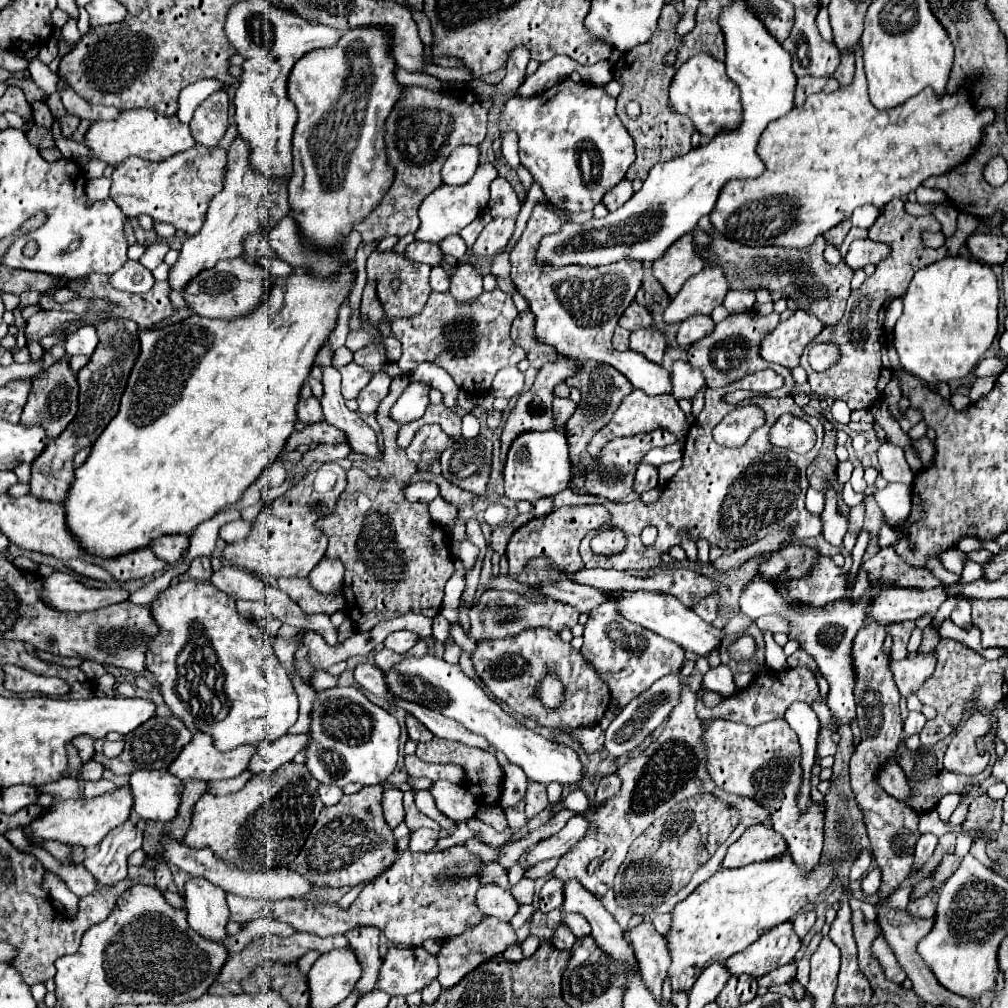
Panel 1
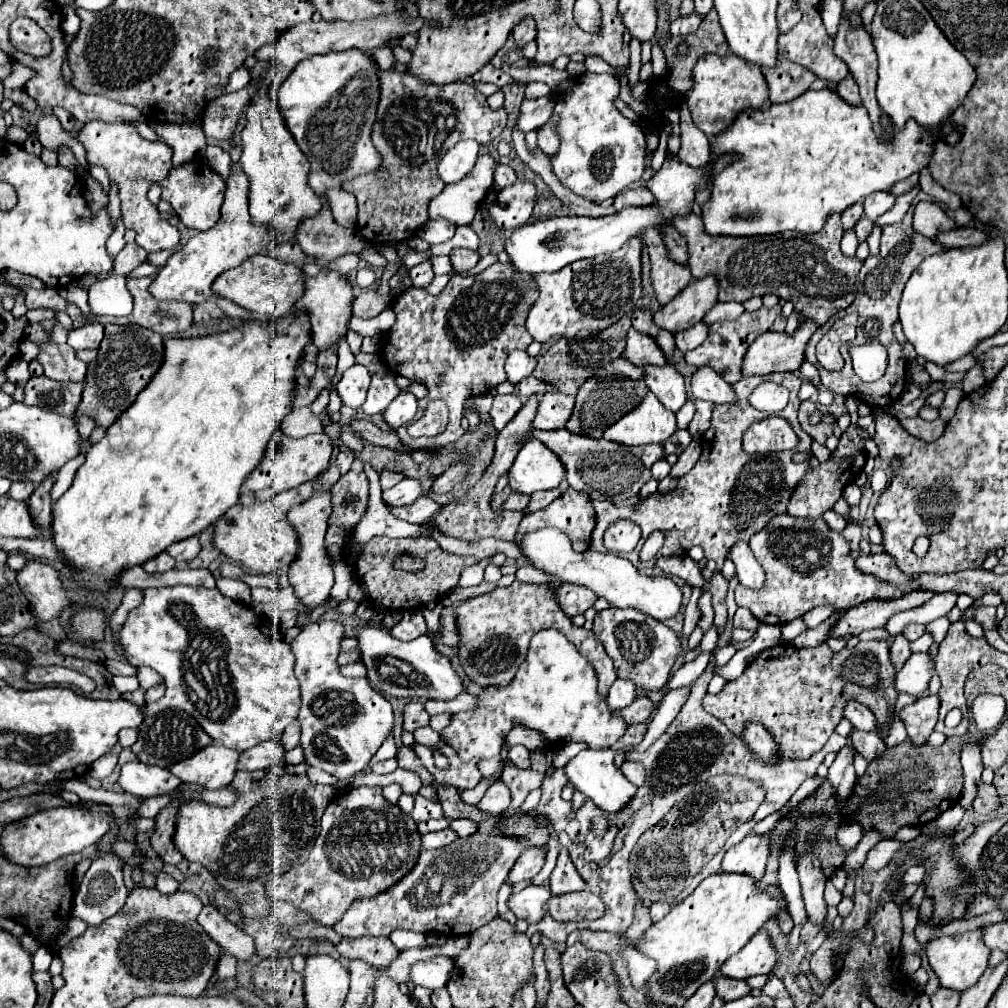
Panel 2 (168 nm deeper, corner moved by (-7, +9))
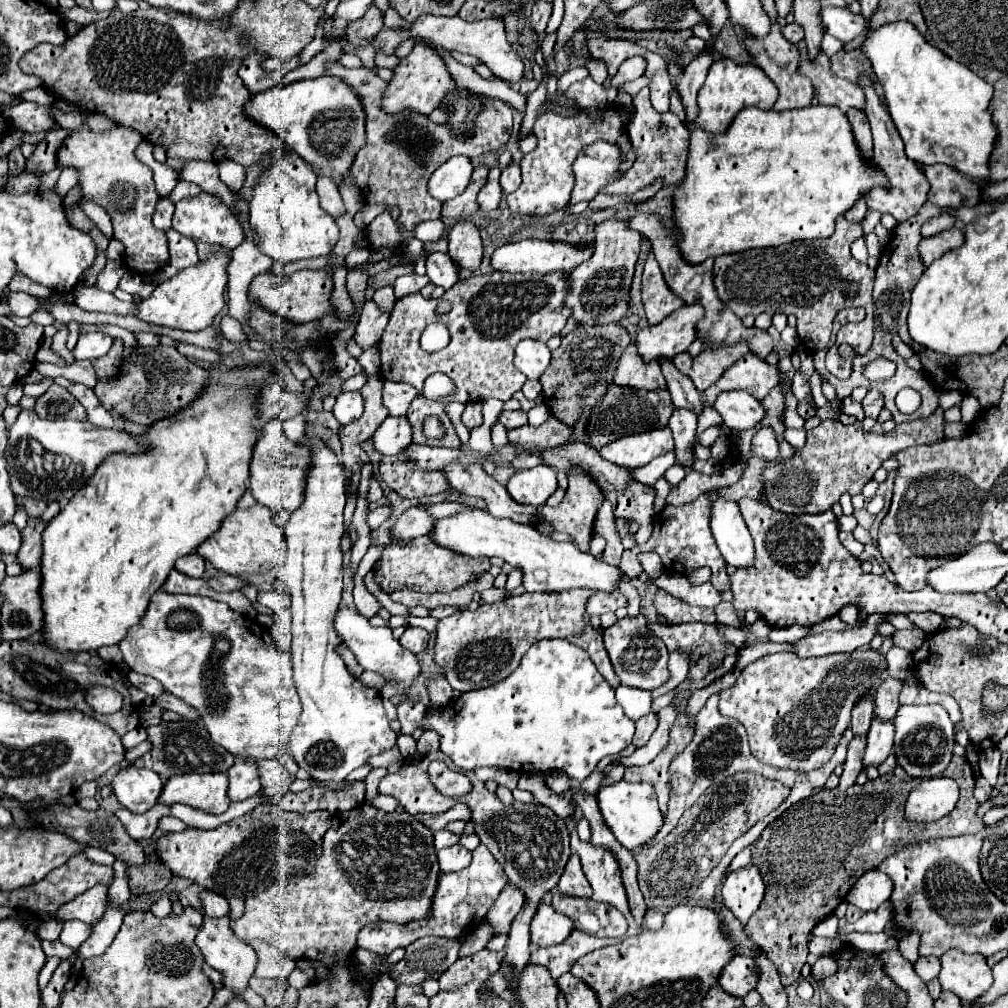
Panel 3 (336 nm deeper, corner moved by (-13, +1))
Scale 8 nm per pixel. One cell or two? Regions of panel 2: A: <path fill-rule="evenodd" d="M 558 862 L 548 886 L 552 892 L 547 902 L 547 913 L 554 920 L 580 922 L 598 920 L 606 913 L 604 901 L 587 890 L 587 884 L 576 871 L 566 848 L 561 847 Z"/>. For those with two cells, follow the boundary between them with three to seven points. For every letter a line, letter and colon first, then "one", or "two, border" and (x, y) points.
A: two, border (586, 889), (569, 892), (553, 895)

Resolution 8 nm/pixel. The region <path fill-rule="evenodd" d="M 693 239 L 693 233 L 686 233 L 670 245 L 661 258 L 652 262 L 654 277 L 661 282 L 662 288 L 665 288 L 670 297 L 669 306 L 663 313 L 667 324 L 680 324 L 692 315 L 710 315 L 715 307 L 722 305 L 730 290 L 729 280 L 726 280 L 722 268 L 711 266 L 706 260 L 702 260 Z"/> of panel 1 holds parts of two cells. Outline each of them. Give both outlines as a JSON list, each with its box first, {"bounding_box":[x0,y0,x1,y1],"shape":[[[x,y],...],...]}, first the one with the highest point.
[{"bounding_box":[652,233,707,298],"shape":[[[686,233],[670,245],[661,258],[652,262],[654,277],[661,282],[670,298],[676,297],[685,281],[702,271],[707,264],[699,256],[699,248],[693,239],[693,233]]]},{"bounding_box":[663,263,729,324],"shape":[[[707,263],[702,271],[685,281],[676,297],[670,298],[669,306],[665,308],[663,313],[664,321],[667,324],[680,324],[685,318],[692,315],[710,315],[715,307],[722,305],[729,290],[729,280],[726,280],[722,268]]]}]

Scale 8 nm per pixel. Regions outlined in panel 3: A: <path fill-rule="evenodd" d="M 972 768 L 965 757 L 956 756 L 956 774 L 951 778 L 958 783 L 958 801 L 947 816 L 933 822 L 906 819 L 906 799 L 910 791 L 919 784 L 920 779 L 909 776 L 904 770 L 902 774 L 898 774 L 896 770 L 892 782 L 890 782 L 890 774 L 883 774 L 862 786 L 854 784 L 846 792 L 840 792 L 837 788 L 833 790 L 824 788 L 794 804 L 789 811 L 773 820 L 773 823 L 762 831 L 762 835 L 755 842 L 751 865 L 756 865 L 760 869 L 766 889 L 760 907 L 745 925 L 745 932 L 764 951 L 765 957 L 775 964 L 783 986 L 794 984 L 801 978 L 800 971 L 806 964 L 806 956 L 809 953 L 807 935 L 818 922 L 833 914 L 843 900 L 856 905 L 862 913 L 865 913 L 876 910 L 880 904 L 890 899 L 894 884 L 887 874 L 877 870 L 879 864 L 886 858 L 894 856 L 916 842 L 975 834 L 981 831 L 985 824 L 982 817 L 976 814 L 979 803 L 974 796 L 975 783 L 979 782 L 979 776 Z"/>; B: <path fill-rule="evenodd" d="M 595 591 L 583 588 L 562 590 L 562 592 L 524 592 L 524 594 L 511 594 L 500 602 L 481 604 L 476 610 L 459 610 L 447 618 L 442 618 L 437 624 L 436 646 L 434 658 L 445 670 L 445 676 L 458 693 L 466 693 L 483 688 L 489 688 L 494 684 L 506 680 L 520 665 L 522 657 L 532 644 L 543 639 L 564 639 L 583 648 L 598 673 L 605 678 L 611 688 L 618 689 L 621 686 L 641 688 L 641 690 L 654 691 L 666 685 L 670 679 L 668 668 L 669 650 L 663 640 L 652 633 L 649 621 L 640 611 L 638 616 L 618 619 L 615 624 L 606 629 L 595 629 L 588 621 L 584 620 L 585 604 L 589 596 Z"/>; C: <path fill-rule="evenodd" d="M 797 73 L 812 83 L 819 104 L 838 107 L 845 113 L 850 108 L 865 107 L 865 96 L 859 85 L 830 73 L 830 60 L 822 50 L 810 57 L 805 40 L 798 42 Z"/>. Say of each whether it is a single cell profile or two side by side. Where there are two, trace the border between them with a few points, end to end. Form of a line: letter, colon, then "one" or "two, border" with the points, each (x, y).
A: two, border (876, 869), (866, 871), (851, 886), (845, 899)
B: two, border (603, 629), (602, 642), (611, 666), (621, 684)
C: one

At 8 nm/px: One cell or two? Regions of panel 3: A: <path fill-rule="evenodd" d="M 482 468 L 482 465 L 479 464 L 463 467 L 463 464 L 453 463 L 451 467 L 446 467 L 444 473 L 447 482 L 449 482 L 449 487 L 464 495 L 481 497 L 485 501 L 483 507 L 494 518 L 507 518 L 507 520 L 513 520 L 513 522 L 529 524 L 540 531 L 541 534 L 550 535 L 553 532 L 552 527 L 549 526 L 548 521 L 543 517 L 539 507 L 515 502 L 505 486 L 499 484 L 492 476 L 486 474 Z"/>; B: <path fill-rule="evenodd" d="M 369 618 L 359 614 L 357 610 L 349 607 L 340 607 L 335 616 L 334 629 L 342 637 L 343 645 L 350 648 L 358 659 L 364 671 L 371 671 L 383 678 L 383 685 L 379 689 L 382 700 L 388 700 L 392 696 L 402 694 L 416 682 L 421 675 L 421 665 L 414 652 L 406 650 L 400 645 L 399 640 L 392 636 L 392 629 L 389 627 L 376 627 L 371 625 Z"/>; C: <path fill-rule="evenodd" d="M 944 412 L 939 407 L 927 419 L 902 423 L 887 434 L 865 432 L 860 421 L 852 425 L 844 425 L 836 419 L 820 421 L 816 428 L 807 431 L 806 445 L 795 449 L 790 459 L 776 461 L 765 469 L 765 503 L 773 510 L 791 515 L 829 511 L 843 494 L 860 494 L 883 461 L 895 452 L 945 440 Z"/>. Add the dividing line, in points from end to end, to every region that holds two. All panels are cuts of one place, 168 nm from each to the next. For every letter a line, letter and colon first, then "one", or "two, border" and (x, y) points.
A: one
B: one
C: one

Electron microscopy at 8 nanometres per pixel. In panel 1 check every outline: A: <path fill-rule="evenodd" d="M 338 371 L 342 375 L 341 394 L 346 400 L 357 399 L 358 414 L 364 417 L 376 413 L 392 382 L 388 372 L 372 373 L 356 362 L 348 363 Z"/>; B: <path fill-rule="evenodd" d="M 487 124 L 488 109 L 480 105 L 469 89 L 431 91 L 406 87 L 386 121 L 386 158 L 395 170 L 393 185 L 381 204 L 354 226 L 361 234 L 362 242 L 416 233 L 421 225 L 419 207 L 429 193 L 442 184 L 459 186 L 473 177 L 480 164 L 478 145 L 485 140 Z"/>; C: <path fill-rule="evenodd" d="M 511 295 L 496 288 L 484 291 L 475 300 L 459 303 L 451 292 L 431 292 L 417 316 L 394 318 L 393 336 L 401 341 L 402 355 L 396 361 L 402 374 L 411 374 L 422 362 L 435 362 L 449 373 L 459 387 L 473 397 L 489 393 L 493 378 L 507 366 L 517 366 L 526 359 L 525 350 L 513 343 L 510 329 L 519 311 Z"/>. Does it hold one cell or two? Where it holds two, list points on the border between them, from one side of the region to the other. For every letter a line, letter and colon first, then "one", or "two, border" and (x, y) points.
A: two, border (373, 373), (356, 395), (356, 398)
B: two, border (477, 146), (461, 144), (446, 157), (440, 170), (442, 183)
C: one

